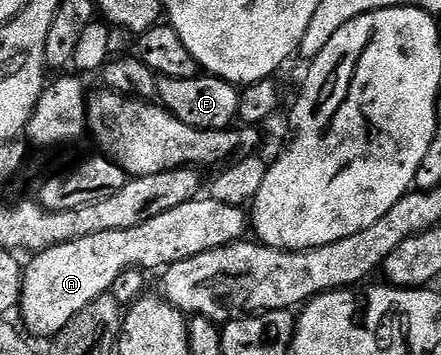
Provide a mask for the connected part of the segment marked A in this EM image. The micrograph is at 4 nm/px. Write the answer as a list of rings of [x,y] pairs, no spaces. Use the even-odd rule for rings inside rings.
[[[208,195],[198,196],[192,201],[187,203],[179,203],[179,207],[171,207],[171,211],[163,211],[163,215],[155,215],[151,219],[147,219],[139,227],[127,227],[126,229],[99,231],[95,235],[83,235],[82,237],[76,237],[71,239],[69,243],[59,243],[58,245],[52,245],[50,249],[42,249],[34,252],[33,257],[24,266],[22,275],[22,291],[21,300],[19,304],[19,312],[21,311],[20,324],[24,326],[26,330],[30,329],[37,337],[49,337],[48,339],[56,338],[59,331],[63,331],[63,327],[67,327],[67,323],[71,323],[71,319],[75,319],[75,315],[79,315],[79,311],[83,311],[83,307],[87,307],[95,298],[106,296],[110,292],[109,289],[117,280],[121,277],[121,272],[124,269],[158,269],[158,271],[164,270],[166,267],[179,263],[180,261],[186,261],[191,259],[195,255],[199,255],[203,251],[211,251],[212,249],[218,249],[224,245],[231,245],[234,241],[242,240],[247,233],[247,213],[242,206],[232,205],[231,203],[219,203],[215,198]]]

